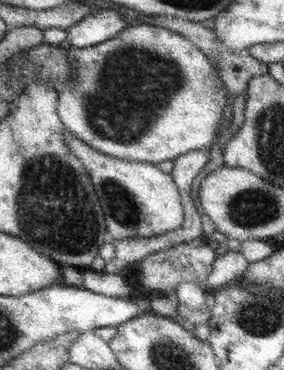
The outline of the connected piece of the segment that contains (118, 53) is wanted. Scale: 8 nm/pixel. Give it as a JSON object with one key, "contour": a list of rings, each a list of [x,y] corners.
{"contour":[[[151,24],[128,25],[121,33],[118,33],[117,37],[103,43],[86,48],[70,47],[68,56],[72,59],[72,79],[68,81],[68,85],[60,90],[57,109],[64,127],[83,143],[99,150],[102,154],[105,153],[123,161],[143,161],[151,164],[162,161],[173,162],[177,156],[184,156],[185,153],[211,146],[213,139],[215,139],[217,125],[224,115],[224,109],[227,105],[225,96],[228,91],[222,80],[217,76],[217,70],[213,68],[209,58],[186,37],[172,32],[170,29],[152,26]]]}

